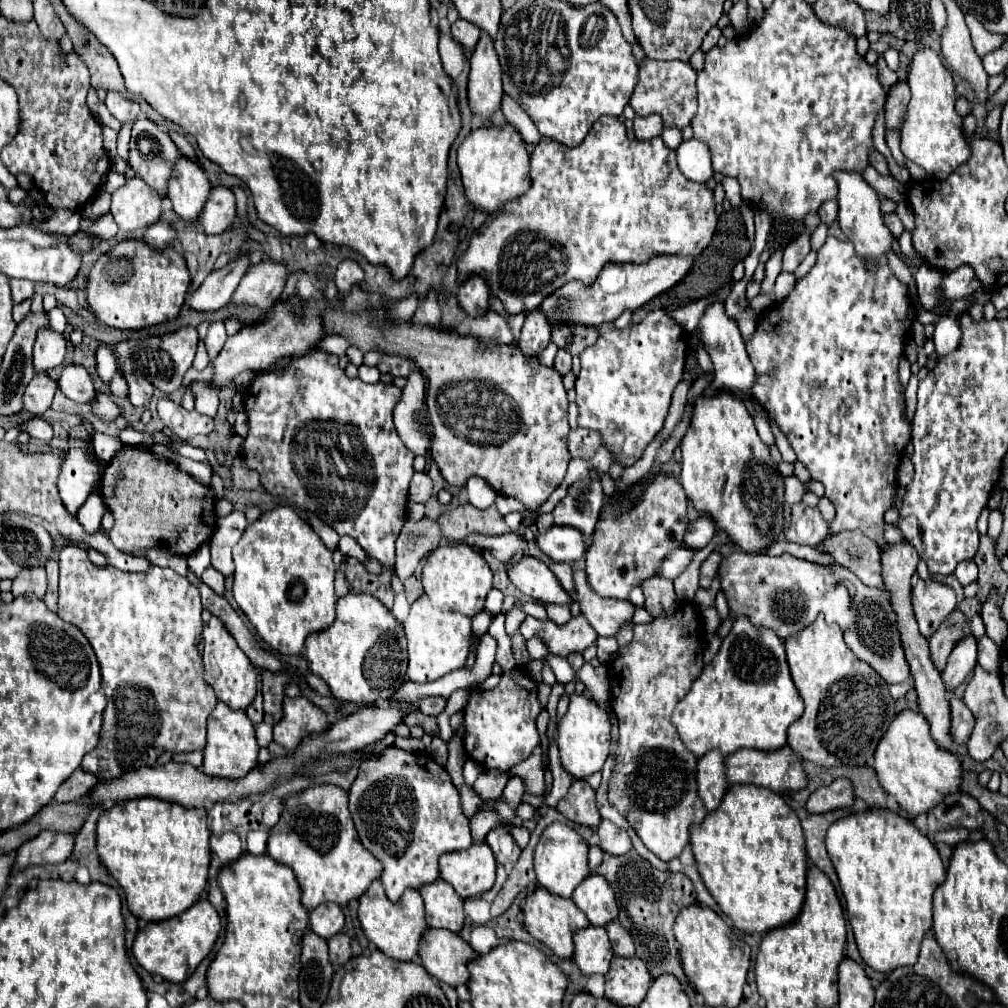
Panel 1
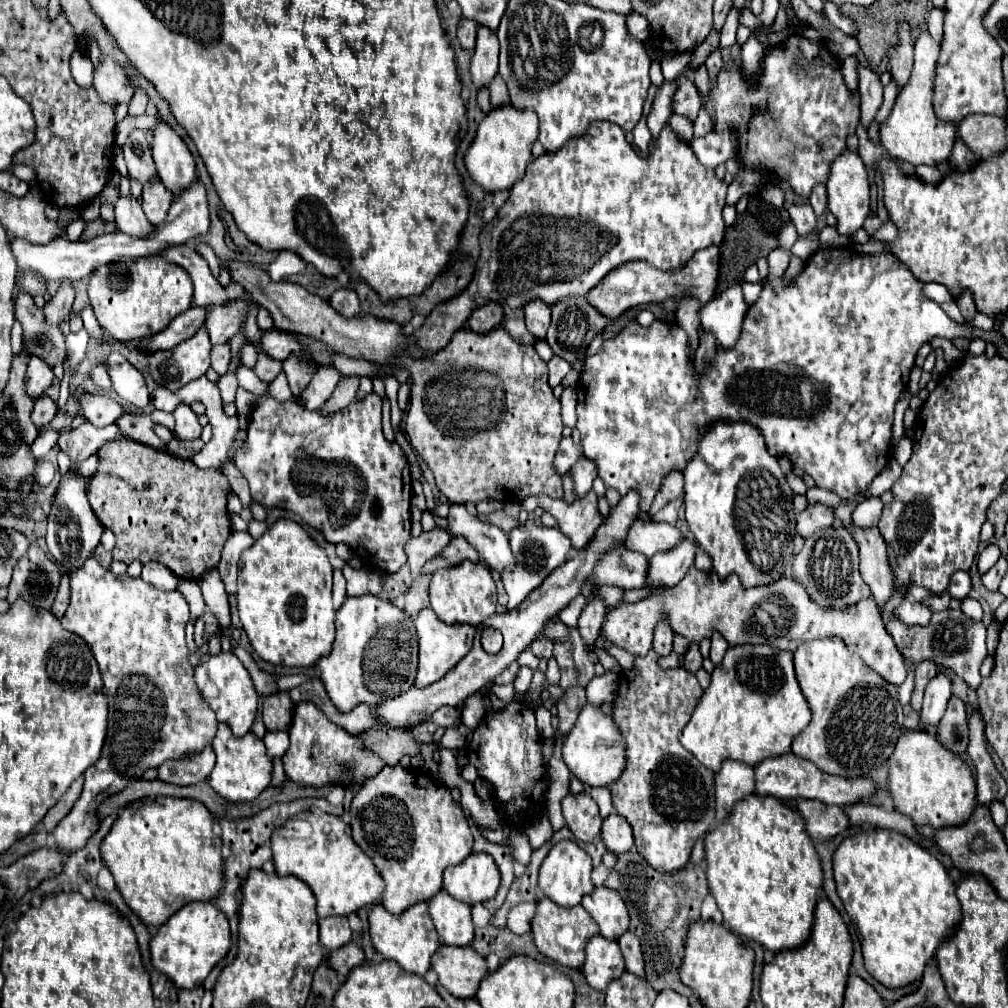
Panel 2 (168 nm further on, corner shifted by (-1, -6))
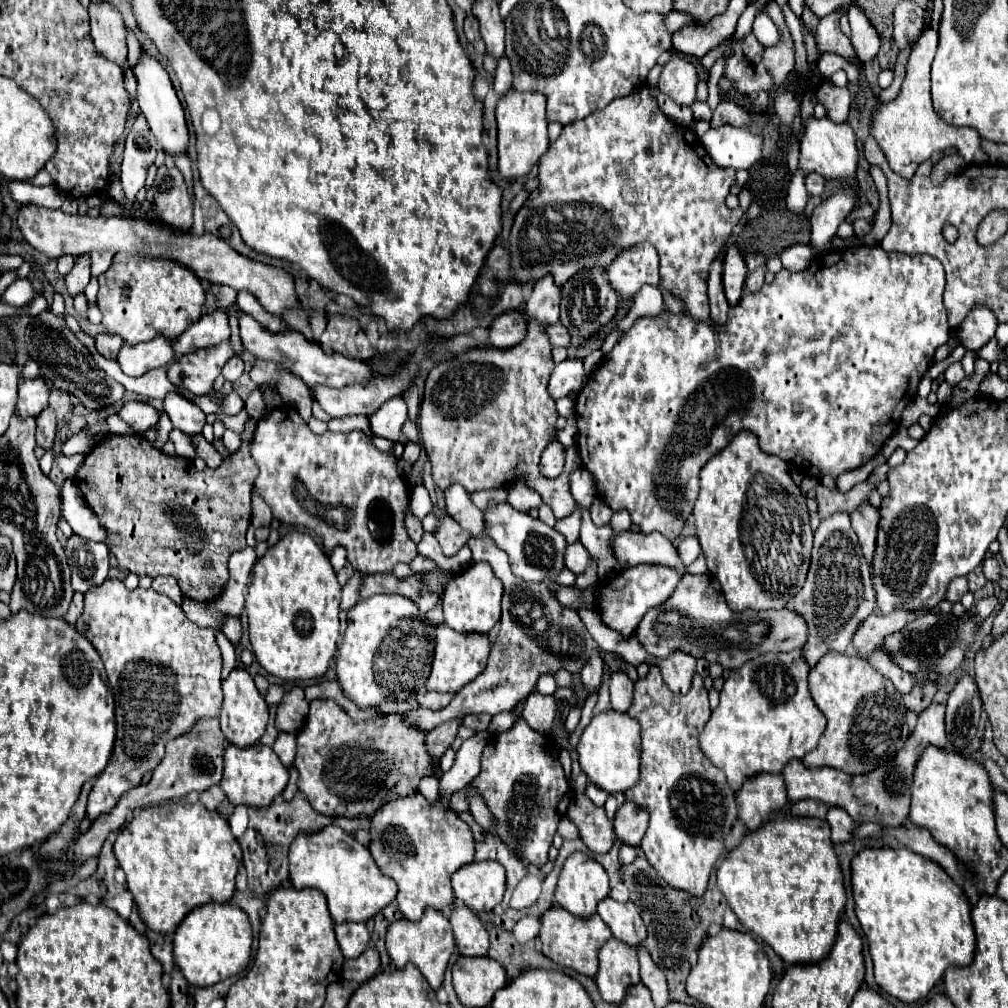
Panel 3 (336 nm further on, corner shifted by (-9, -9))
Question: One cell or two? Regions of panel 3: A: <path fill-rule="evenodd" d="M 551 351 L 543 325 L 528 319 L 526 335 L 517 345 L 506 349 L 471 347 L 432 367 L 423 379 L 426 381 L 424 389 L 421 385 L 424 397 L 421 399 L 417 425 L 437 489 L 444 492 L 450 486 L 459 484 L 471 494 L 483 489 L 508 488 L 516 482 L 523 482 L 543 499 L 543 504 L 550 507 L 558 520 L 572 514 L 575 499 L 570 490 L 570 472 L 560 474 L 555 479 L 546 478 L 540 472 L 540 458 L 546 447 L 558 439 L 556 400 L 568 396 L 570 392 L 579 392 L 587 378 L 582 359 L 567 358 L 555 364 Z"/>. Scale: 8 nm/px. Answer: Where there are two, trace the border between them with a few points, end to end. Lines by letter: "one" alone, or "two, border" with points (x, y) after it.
A: two, border (555, 364), (547, 384), (547, 390), (555, 400)

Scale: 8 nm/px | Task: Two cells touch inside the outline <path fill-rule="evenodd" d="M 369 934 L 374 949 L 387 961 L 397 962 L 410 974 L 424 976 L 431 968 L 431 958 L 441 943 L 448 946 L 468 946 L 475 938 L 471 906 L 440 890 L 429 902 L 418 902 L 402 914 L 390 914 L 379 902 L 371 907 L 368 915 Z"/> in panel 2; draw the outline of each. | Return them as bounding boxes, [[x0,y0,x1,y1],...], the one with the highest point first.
[[427,890,475,946],[368,902,441,976]]

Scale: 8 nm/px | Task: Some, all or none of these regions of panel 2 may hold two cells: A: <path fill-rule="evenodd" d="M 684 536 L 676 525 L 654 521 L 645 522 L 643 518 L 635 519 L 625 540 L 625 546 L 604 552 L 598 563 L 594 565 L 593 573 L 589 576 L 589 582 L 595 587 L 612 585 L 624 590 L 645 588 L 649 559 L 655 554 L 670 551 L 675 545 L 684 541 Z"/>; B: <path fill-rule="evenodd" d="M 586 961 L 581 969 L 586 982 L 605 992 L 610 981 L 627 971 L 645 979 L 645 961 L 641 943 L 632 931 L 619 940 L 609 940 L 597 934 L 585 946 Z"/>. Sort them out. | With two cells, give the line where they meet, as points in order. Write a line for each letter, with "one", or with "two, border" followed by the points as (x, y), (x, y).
A: two, border (625, 546), (629, 549), (640, 551), (649, 558)
B: two, border (617, 940), (624, 960), (625, 970)

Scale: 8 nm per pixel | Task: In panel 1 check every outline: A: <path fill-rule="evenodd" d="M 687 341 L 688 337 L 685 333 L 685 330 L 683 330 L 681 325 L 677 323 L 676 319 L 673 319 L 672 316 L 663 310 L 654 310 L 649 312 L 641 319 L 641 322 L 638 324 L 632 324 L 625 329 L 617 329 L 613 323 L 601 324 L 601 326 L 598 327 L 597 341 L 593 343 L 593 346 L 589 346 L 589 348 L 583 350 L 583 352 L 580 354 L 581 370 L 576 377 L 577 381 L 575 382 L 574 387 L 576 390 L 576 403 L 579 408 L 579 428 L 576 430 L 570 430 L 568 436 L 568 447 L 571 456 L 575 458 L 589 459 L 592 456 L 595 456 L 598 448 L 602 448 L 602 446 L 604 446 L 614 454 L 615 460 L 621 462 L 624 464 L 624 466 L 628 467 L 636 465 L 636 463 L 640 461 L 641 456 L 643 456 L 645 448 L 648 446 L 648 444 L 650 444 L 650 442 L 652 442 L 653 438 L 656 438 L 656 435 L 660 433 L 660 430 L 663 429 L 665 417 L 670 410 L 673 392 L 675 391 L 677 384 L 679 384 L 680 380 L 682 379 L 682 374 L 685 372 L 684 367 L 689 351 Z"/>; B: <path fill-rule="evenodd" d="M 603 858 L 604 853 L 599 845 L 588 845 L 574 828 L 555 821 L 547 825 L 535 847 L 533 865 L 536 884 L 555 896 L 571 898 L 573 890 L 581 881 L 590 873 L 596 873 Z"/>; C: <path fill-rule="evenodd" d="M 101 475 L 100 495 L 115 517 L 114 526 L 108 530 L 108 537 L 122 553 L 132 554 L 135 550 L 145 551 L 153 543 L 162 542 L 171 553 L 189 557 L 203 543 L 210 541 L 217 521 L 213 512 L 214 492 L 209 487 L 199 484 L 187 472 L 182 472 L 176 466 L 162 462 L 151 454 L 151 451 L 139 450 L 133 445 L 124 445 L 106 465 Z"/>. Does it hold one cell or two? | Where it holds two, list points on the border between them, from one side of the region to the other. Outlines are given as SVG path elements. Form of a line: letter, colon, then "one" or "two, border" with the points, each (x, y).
A: two, border (579, 427), (596, 430), (600, 434), (603, 445)
B: two, border (589, 845), (587, 848), (587, 864), (590, 872)
C: one

